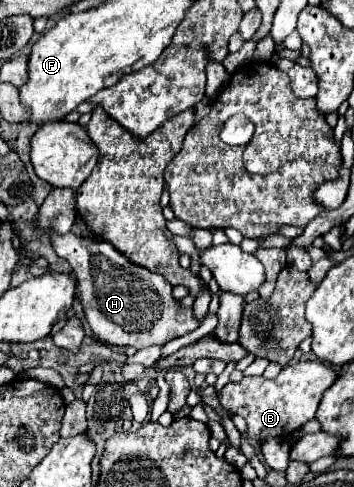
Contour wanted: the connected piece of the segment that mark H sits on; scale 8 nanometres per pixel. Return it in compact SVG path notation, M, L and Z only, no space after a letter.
M74 233L50 235L50 239L56 253L72 265L86 321L92 335L100 341L144 349L148 345L164 345L166 341L186 335L200 325L192 317L192 309L176 305L172 299L172 287L164 277L132 263L112 243L102 239L86 239Z

